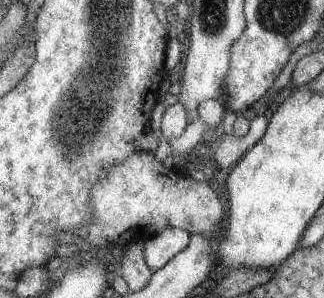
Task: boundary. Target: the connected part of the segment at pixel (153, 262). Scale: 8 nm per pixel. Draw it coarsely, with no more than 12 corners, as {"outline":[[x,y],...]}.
{"outline":[[165,228],[143,241],[151,271],[187,247],[190,234]]}

